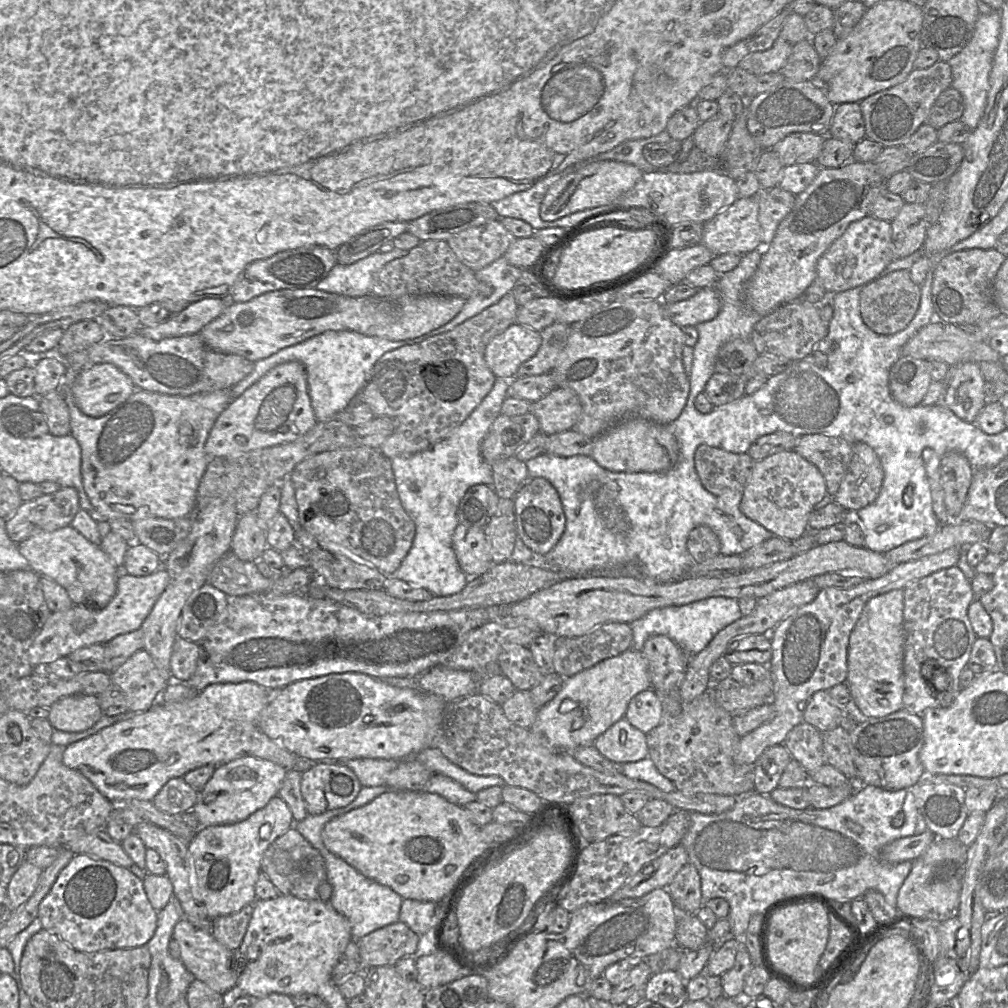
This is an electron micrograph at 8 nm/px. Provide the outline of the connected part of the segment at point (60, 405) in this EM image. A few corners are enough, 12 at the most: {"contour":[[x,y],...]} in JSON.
{"contour":[[61,390],[40,397],[51,435],[71,432]]}

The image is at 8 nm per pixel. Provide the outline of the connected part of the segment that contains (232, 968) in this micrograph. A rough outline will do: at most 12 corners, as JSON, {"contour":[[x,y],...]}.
{"contour":[[186,918],[172,938],[196,979],[222,995],[236,986],[234,952]]}

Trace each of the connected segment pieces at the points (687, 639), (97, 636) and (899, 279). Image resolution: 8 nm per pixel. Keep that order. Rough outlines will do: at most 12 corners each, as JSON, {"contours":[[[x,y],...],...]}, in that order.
{"contours":[[[709,597],[628,623],[634,650],[664,635],[692,655],[742,616]],[[161,568],[121,573],[101,610],[51,613],[33,668],[141,628],[169,584]],[[909,270],[865,284],[860,312],[872,331],[903,330],[919,308]]]}

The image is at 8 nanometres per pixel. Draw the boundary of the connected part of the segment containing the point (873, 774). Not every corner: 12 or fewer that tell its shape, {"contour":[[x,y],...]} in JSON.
{"contour":[[921,715],[867,718],[849,736],[858,787],[924,773]]}

